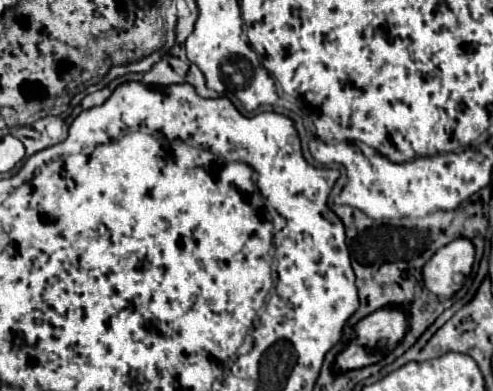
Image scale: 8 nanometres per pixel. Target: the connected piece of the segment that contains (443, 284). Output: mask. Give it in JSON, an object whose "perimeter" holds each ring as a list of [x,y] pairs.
{"perimeter":[[[458,238],[440,248],[424,266],[422,278],[430,294],[452,298],[466,282],[474,264],[474,246],[466,238]]]}

